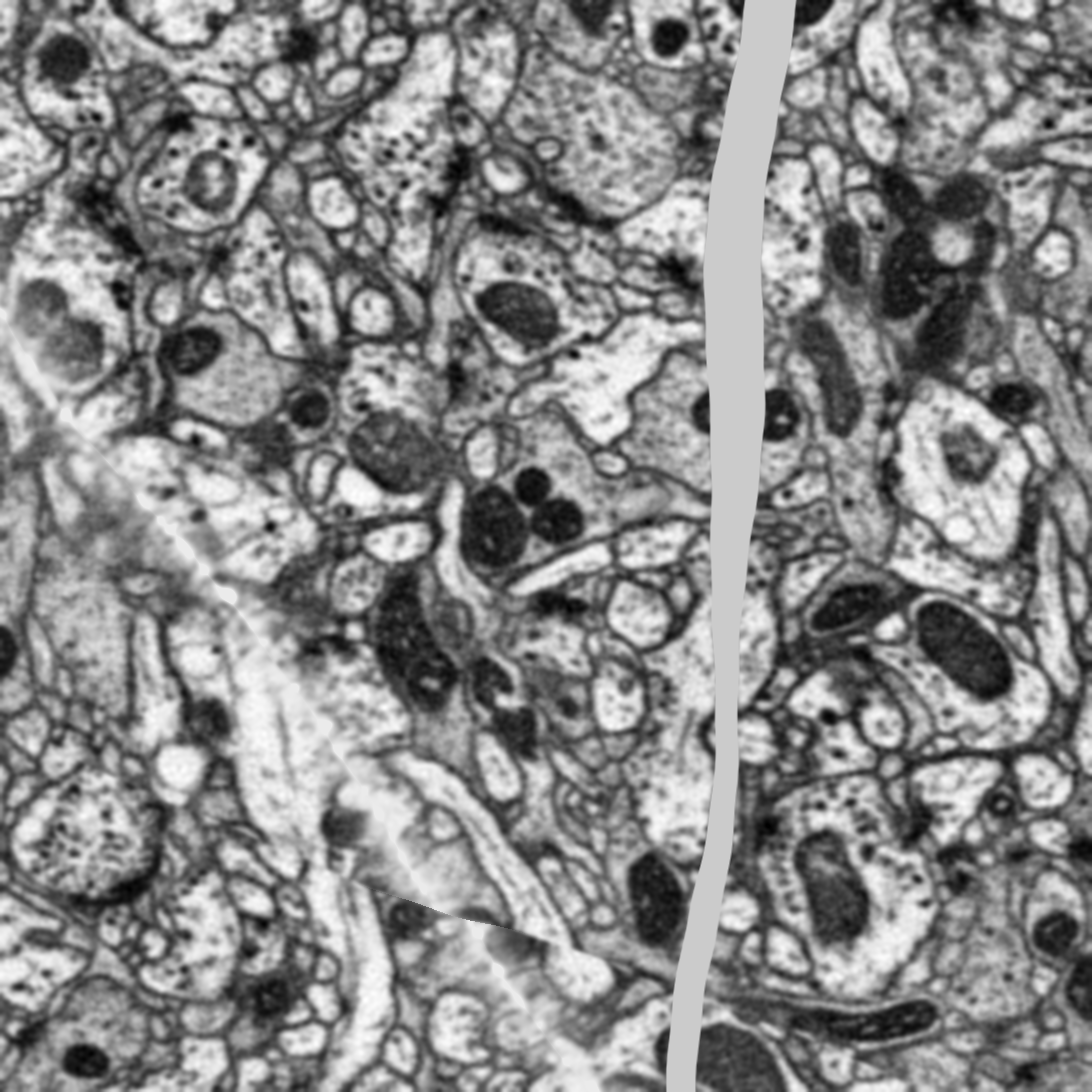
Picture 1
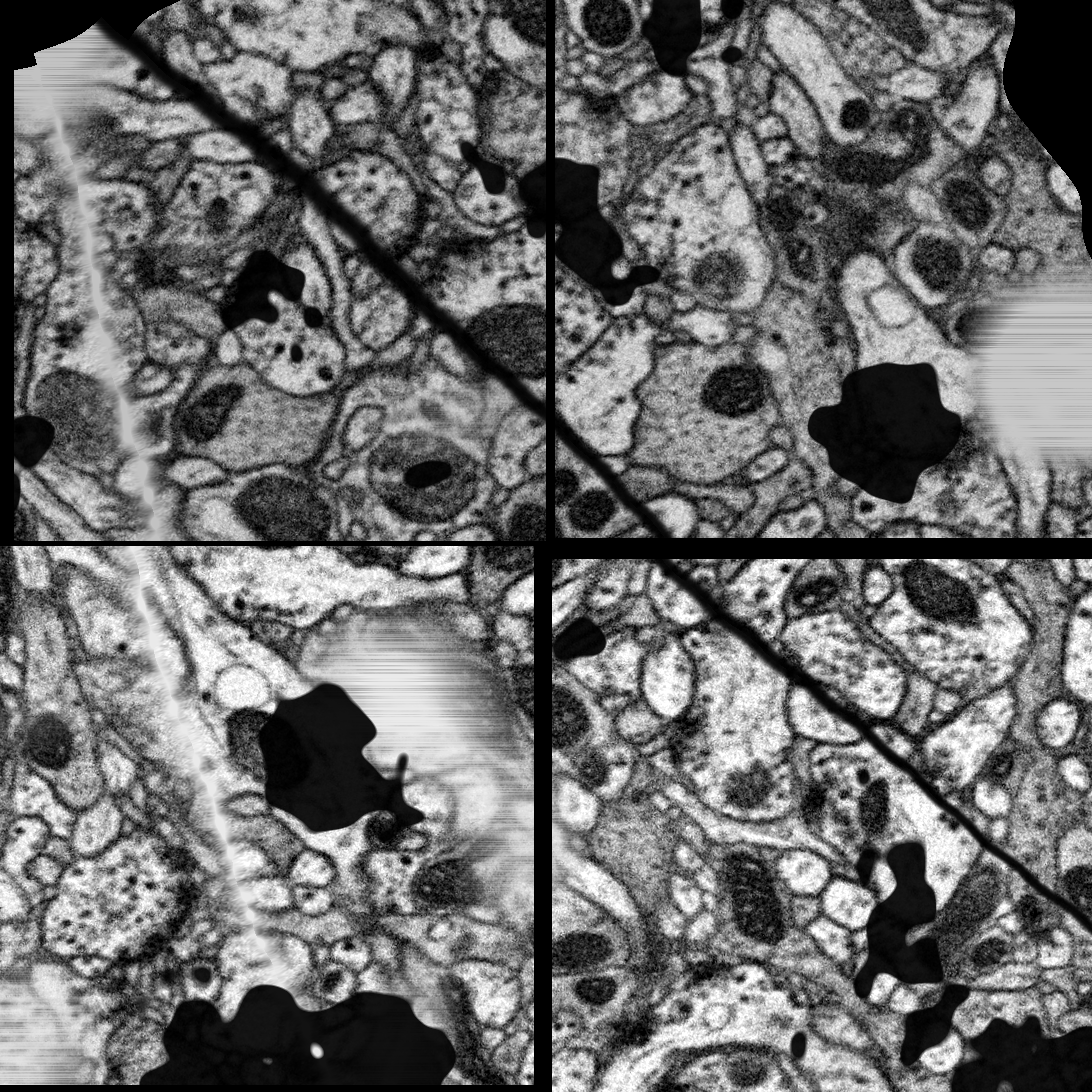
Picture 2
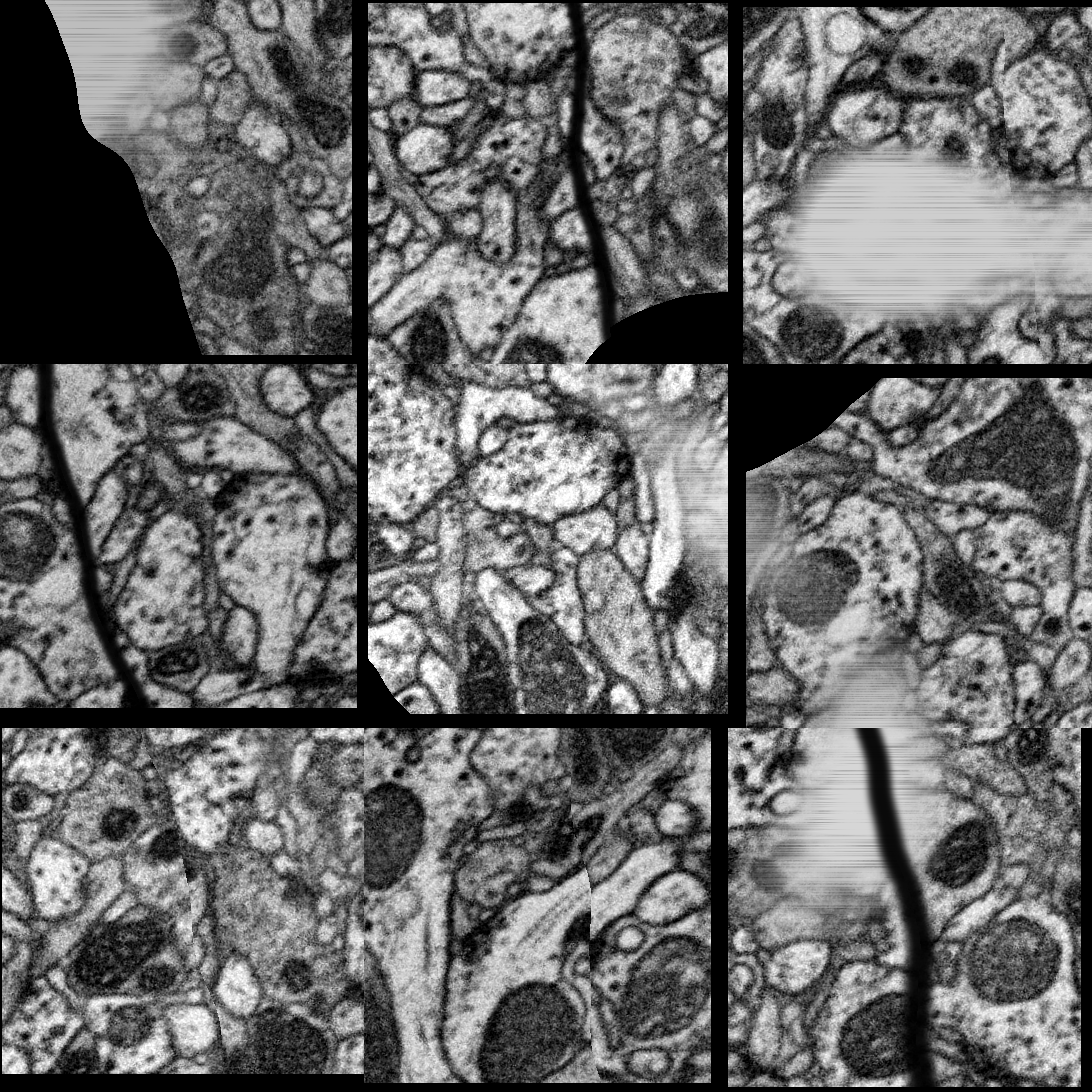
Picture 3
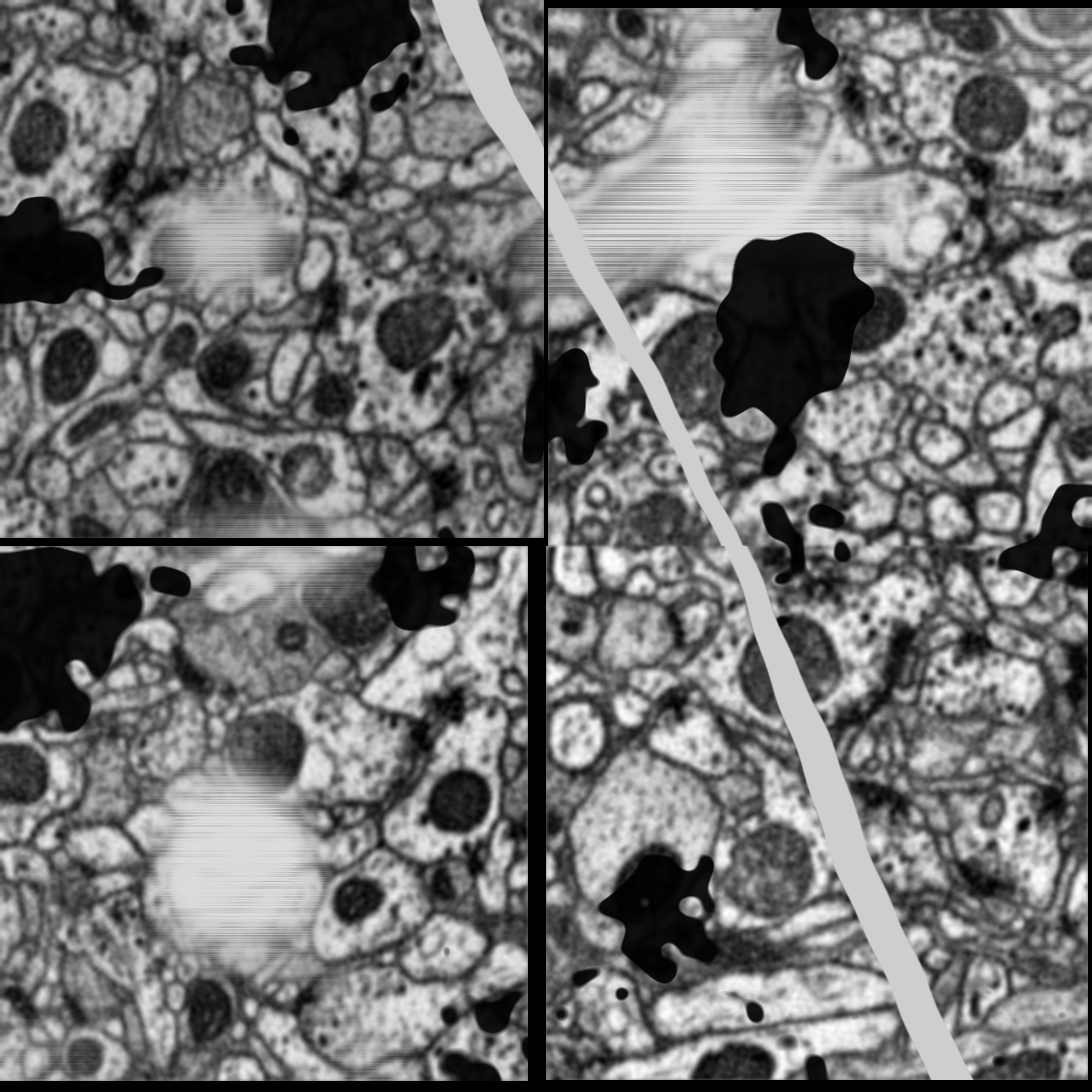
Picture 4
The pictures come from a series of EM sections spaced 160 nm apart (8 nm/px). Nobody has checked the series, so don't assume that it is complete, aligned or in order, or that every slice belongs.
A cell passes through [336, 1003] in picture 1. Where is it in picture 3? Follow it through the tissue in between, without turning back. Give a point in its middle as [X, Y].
[1091, 618]

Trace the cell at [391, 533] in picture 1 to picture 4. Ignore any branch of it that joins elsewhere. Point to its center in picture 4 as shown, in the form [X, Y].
[571, 571]

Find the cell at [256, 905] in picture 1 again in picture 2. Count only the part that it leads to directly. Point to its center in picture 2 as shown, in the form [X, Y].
[270, 892]

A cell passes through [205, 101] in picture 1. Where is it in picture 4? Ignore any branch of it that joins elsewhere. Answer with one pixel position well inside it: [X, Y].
[1021, 434]

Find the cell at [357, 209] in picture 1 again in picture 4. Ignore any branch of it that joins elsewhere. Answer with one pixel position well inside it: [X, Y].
[949, 519]

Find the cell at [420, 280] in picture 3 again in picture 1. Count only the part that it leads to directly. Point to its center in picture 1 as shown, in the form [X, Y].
[249, 39]

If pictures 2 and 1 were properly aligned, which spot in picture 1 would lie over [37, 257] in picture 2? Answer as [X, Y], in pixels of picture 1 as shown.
[34, 155]

